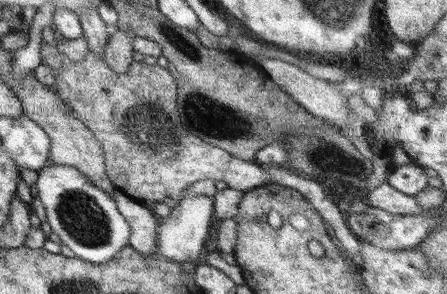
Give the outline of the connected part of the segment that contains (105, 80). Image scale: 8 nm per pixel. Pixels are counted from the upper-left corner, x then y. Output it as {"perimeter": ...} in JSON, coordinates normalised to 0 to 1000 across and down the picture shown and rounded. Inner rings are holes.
{"perimeter":[[[94,136],[92,146],[92,214],[110,221],[123,241],[125,276],[116,293],[121,310],[163,371],[170,398],[188,415],[201,446],[213,459],[213,469],[226,486],[235,527],[237,588],[246,616],[282,663],[300,673],[304,684],[322,694],[329,707],[345,711],[347,690],[369,690],[380,711],[407,677],[409,650],[421,643],[425,629],[441,616],[456,616],[459,609],[477,609],[479,616],[503,616],[510,636],[530,643],[532,650],[555,650],[573,636],[591,633],[606,619],[604,588],[588,575],[582,558],[573,551],[555,551],[521,527],[508,514],[479,500],[445,466],[427,459],[427,452],[412,439],[405,418],[398,418],[403,401],[400,378],[396,374],[396,289],[389,276],[389,259],[374,238],[374,231],[358,228],[353,218],[333,218],[320,207],[298,207],[291,235],[282,248],[260,248],[246,224],[230,204],[228,190],[215,187],[208,173],[199,173],[181,190],[174,211],[161,211],[143,184],[139,184],[125,156],[107,150]]]}

